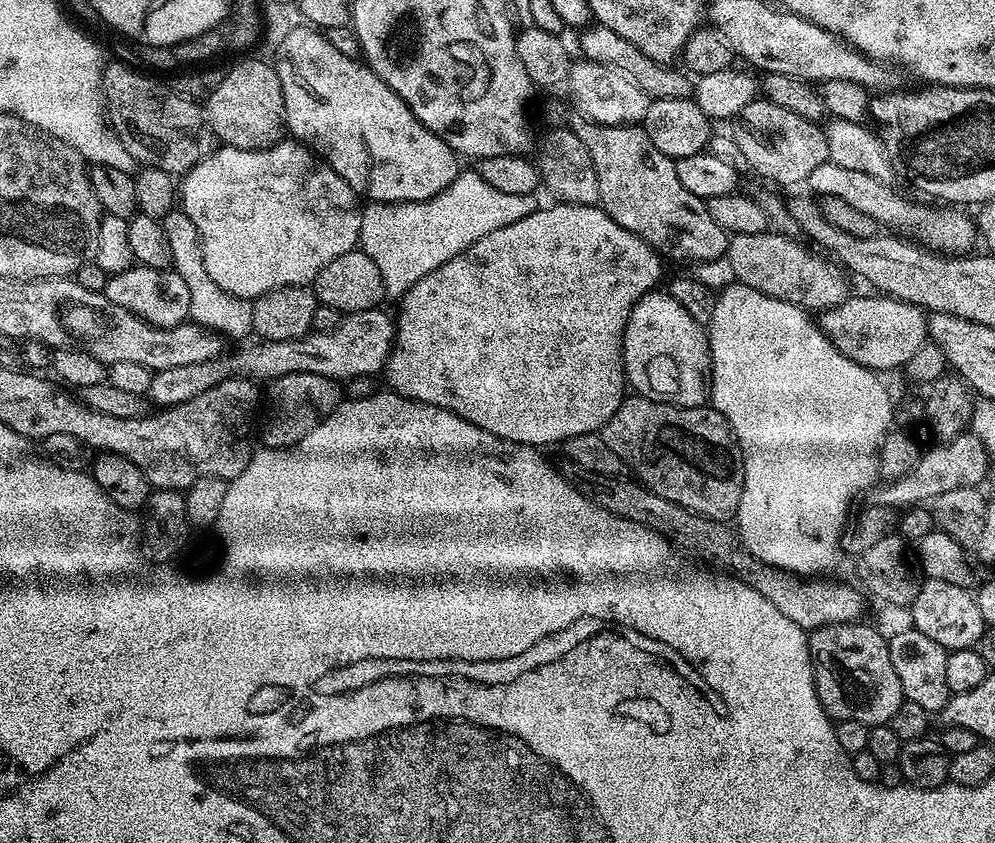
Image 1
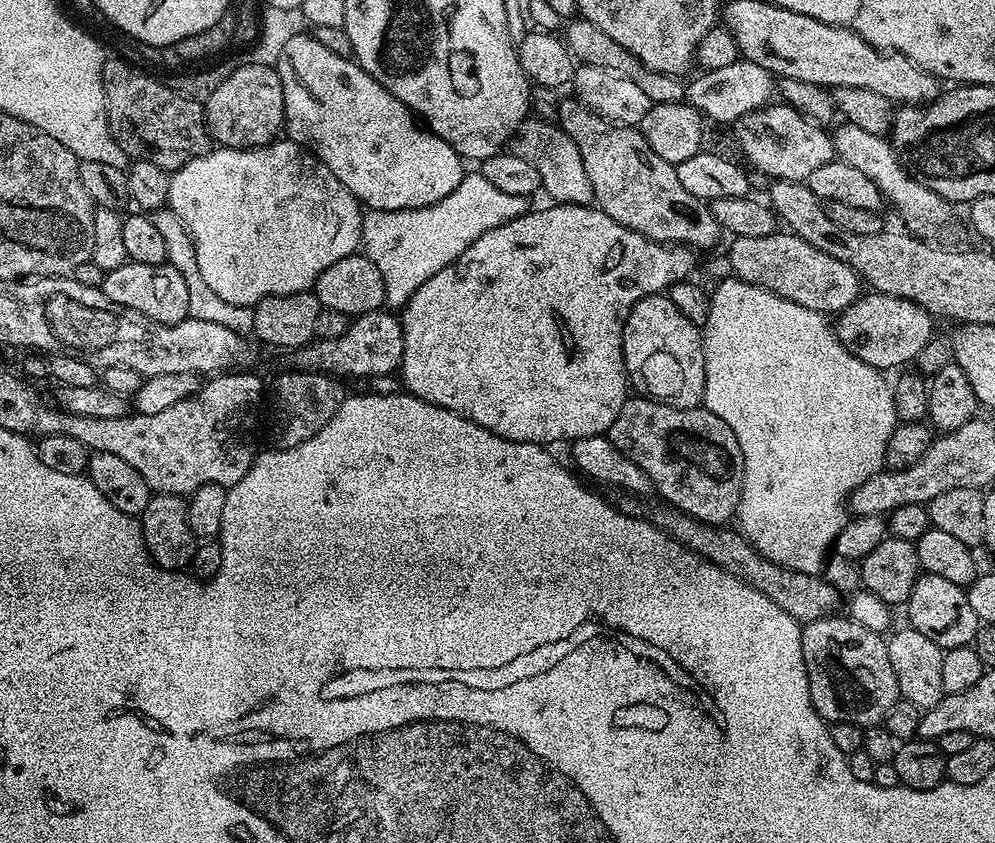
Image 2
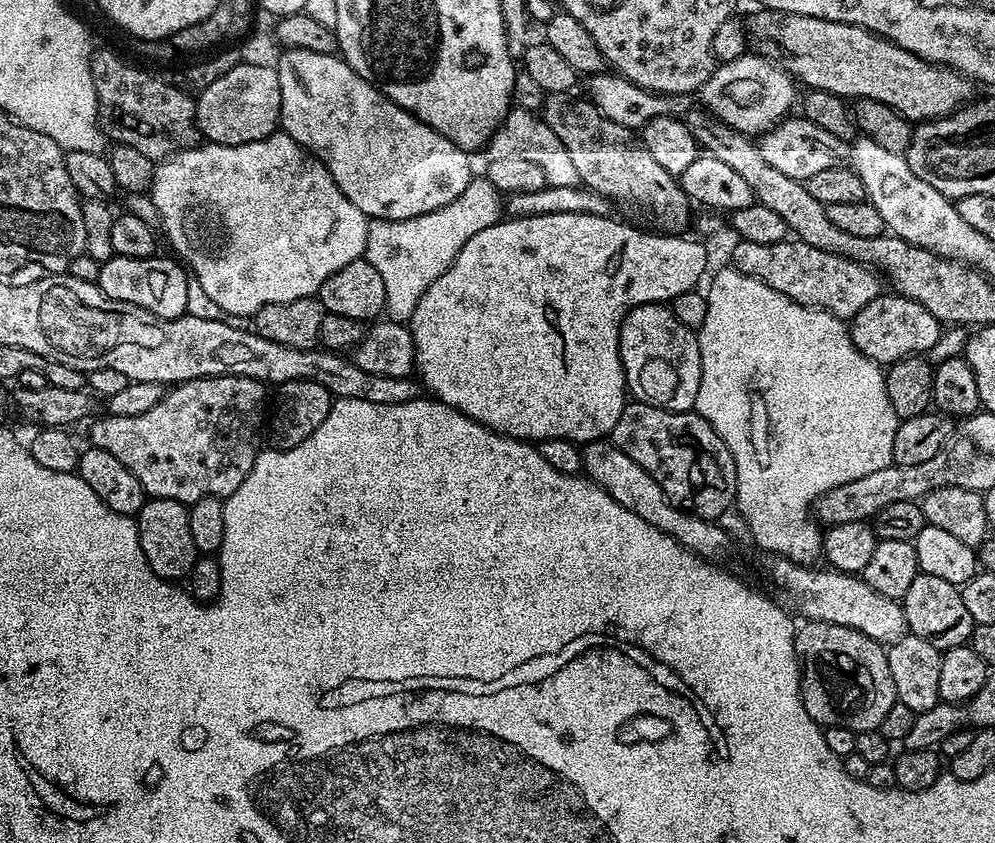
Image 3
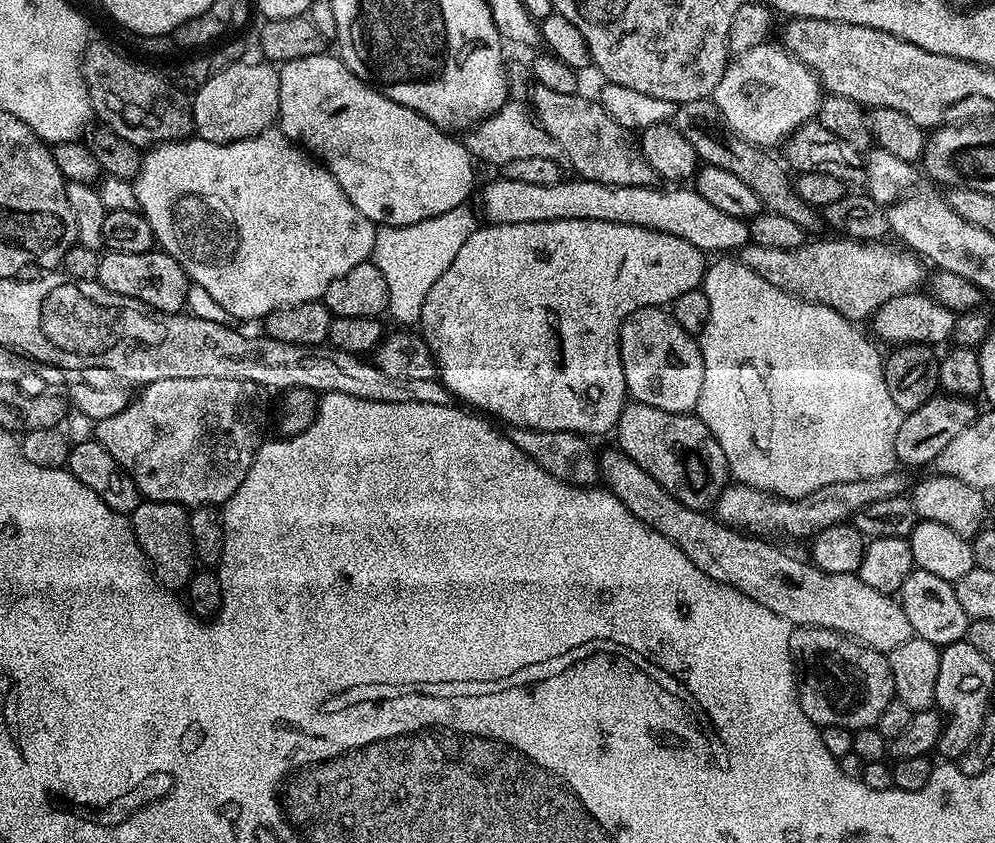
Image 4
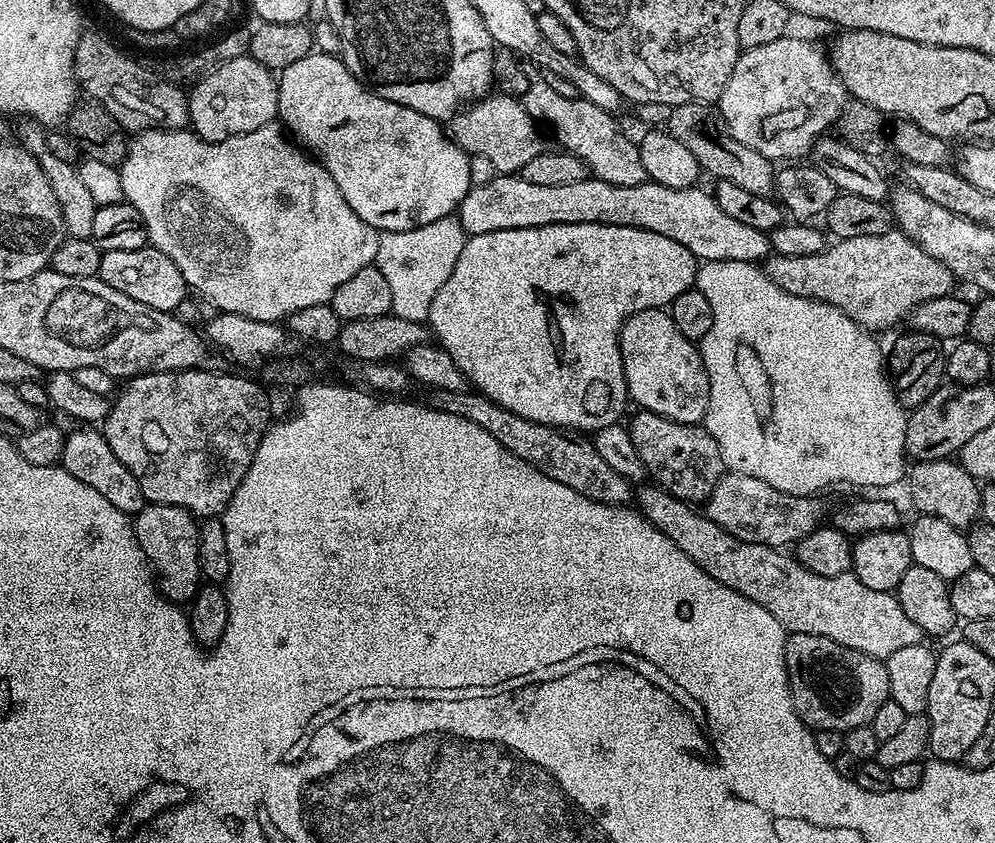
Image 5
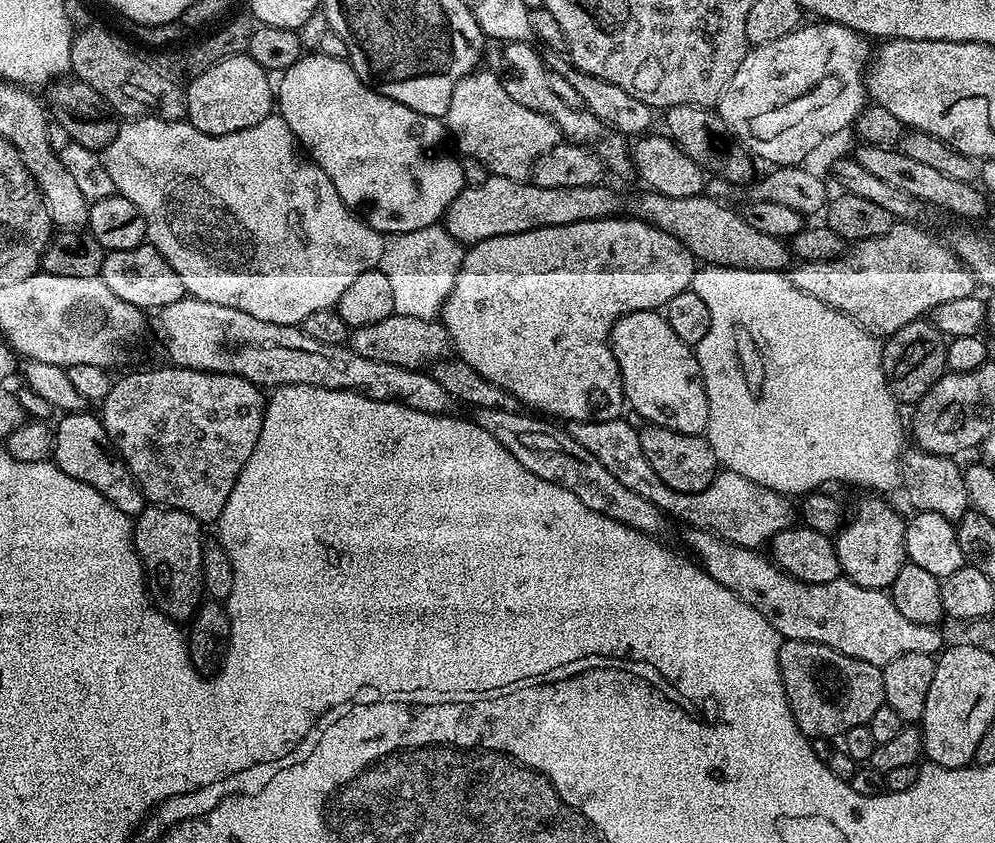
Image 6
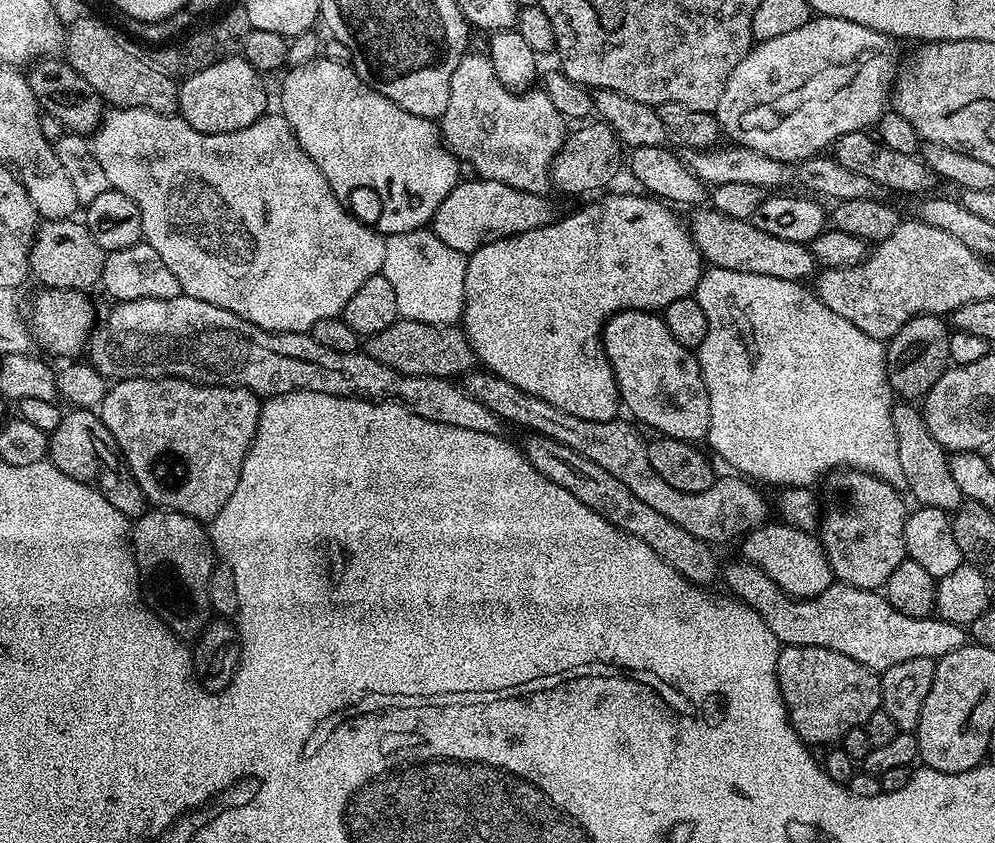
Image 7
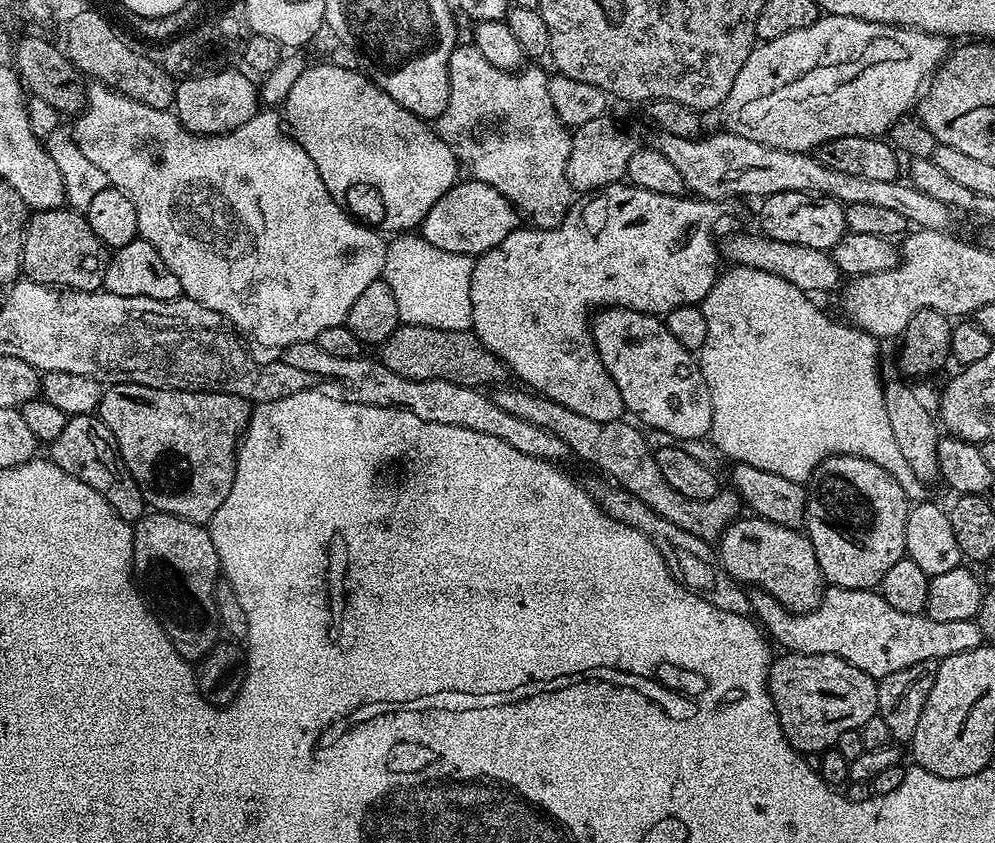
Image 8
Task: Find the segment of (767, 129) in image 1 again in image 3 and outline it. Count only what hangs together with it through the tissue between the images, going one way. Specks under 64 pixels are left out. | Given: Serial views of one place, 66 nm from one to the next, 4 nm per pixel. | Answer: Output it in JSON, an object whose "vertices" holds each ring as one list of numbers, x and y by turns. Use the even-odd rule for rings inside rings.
{"vertices":[[792,114,769,128,758,140,762,158,775,166,789,178,807,182,822,170,834,170,845,167,852,159,852,149,849,141,830,134,822,126,810,122,803,115],[797,115,797,116,796,116]]}

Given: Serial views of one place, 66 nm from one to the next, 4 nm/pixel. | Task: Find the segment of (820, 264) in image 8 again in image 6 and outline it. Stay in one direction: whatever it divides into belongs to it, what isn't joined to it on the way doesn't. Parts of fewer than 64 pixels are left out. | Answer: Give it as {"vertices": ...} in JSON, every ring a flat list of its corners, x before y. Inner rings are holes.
{"vertices":[[651,190,641,193,641,196,632,200,631,215,678,238,701,265,713,264,723,268,758,270,762,274,780,274,793,263,794,257,785,241,770,238,770,234,761,234,756,227,750,226,750,222,744,220,737,209,735,212,734,209,727,208,724,205,727,203,711,195,666,198,666,194]]}

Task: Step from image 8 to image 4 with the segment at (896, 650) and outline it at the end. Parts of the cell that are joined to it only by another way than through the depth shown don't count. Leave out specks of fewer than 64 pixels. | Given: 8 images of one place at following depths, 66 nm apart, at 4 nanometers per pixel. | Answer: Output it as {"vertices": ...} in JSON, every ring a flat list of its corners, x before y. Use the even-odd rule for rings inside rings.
{"vertices":[[601,451,598,459,600,475,607,491,613,492,622,502,622,506,626,506,626,510,634,514,634,518,646,522,650,530,658,530,662,538,674,542,674,546,678,546,682,554,686,554,686,558,690,558,690,562,694,562,697,571,704,573,705,577,717,580,719,584,729,584,734,590,754,598,754,602,766,606,766,610,774,610,774,614,778,614,793,626,834,630,844,636,851,636,859,644,885,654,902,646,902,642,912,639,914,633,910,621,906,619,906,614,895,595,879,592,871,586,866,586,866,582,862,582,856,574,830,574,807,559,799,560,798,557,791,556,790,553,783,552,780,548,775,548,772,545,775,543,767,539,737,532,735,528,730,528,721,520,716,519,715,515,699,512,690,506,682,506,678,498,674,498,661,484,654,482,654,478,650,478,650,474,646,474,646,470,642,470,642,466,638,466,638,462,631,460,624,452]]}

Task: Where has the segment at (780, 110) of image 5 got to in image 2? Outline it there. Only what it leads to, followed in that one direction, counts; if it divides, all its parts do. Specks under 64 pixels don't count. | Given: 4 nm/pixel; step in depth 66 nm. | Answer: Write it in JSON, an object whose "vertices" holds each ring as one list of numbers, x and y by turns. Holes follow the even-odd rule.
{"vertices":[[738,58,730,66,722,66,722,70,704,70,699,74,701,76,693,84,687,85,686,100,709,121,717,120,720,124,735,125,736,121,741,120,746,114,765,107,774,96,772,73,743,58]]}

